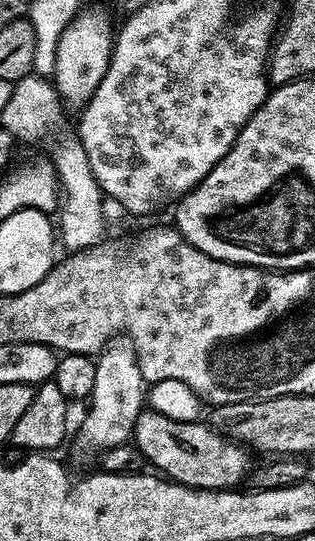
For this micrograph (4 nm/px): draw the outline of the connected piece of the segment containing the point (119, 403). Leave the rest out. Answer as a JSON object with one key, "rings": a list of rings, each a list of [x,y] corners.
{"rings":[[[115,336],[97,360],[96,388],[90,398],[88,417],[83,421],[78,433],[80,445],[88,451],[107,451],[125,446],[134,436],[136,421],[146,409],[146,382],[140,373],[139,359],[135,345],[129,336]]]}

